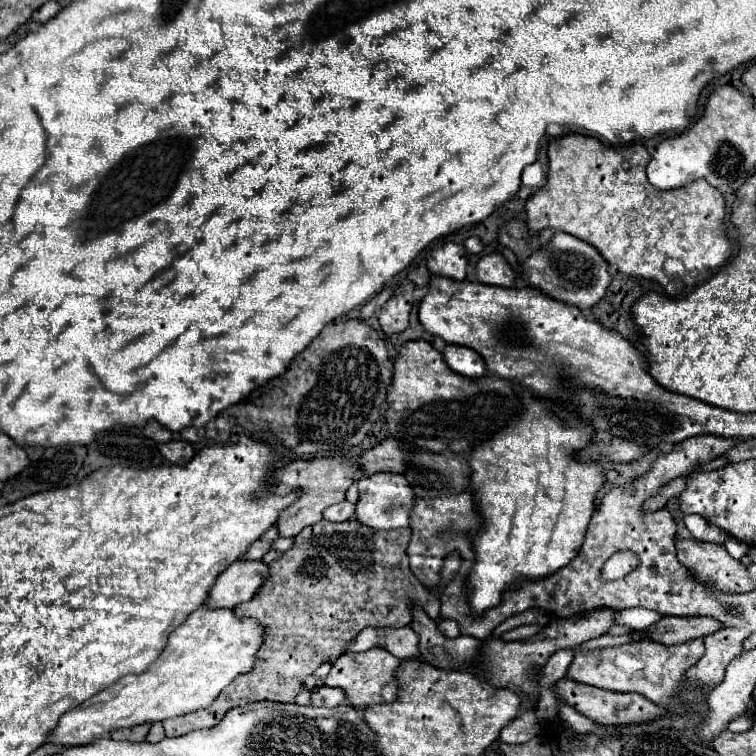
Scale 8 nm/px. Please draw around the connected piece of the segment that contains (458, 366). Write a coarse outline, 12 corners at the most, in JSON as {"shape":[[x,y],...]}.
{"shape":[[446,345],[448,367],[478,379],[486,373],[484,359],[474,349]]}

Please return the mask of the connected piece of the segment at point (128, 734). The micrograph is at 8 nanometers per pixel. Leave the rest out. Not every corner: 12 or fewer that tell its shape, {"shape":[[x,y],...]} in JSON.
{"shape":[[150,723],[118,729],[118,739],[144,741]]}

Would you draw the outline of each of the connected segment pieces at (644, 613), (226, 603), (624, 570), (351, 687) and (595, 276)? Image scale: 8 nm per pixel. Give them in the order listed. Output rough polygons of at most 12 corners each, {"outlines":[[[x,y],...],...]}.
{"outlines":[[[648,609],[614,613],[616,625],[642,631],[656,621]],[[238,561],[214,583],[208,607],[250,601],[270,567]],[[614,553],[602,573],[606,579],[628,575],[638,559],[634,553]],[[384,647],[344,653],[324,679],[354,707],[398,699],[404,659]],[[556,233],[524,267],[550,297],[590,309],[612,281],[586,241]]]}

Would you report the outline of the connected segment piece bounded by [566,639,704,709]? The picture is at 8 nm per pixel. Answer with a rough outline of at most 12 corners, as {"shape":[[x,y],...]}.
{"shape":[[702,639],[576,651],[566,677],[680,709]]}

